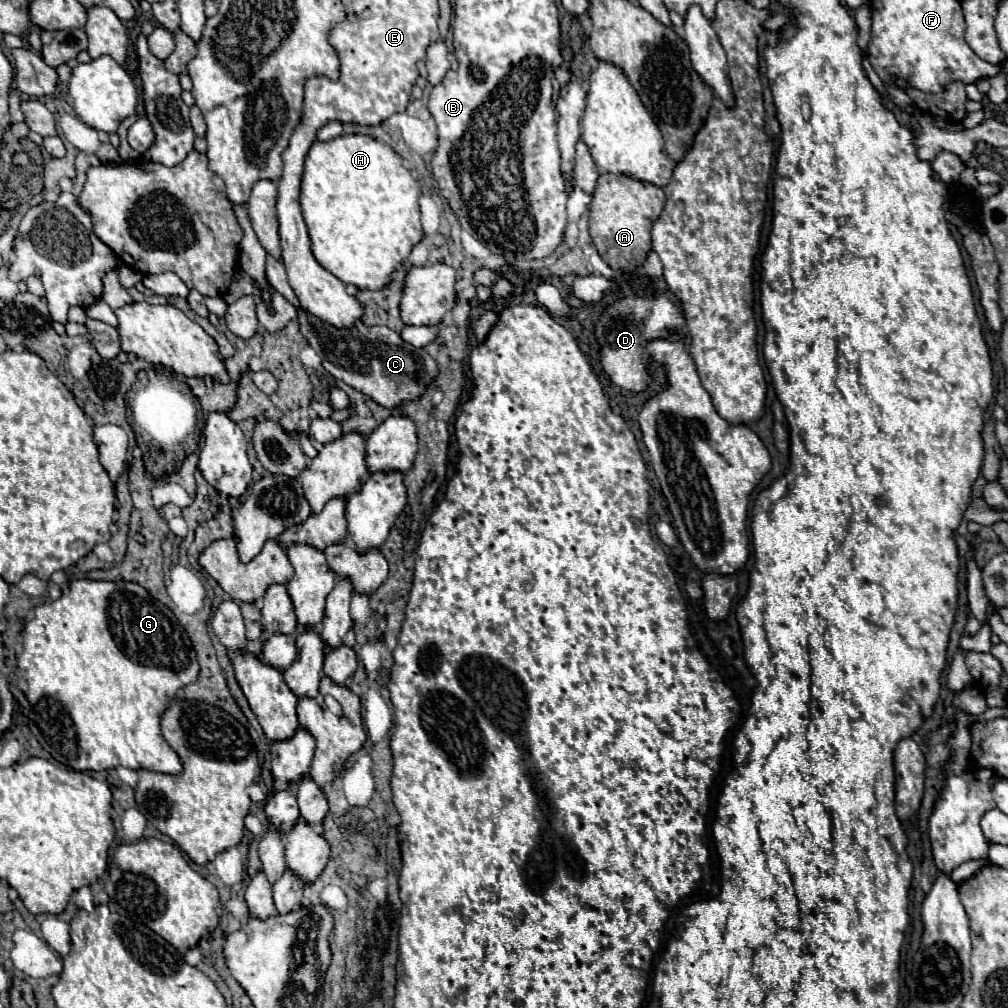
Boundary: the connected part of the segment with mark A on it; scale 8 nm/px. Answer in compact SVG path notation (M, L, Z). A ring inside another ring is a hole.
M602 174L598 178L598 186L592 194L592 206L590 206L590 236L602 260L616 274L622 274L626 270L644 264L652 248L650 242L652 222L660 216L660 210L664 208L664 198L666 196L662 188L632 180L628 176Z

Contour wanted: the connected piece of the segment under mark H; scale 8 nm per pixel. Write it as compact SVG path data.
M348 134L330 142L314 142L302 175L302 214L312 240L312 254L316 260L340 278L344 284L354 284L360 290L382 290L392 282L396 266L408 258L412 246L424 236L420 222L420 198L422 190L410 170L404 168L402 158L386 144L372 136Z

